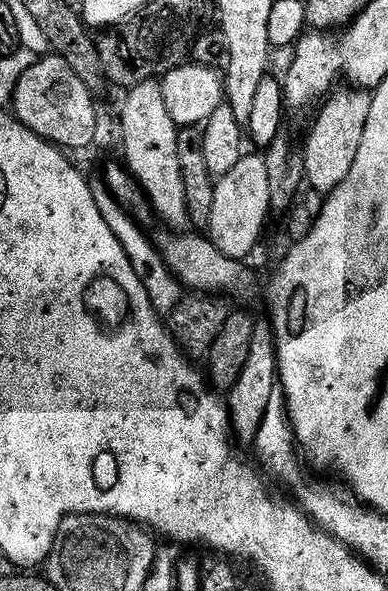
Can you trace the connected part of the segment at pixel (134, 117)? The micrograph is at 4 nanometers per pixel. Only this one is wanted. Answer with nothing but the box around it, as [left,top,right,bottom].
[121,81,190,231]

